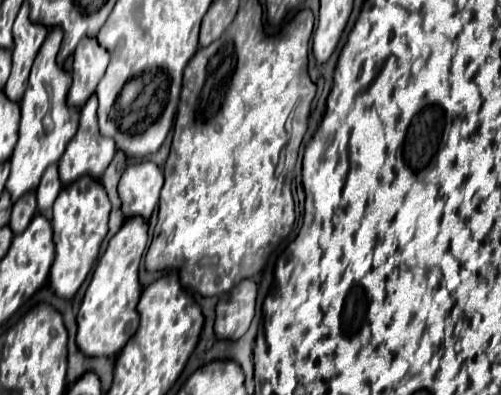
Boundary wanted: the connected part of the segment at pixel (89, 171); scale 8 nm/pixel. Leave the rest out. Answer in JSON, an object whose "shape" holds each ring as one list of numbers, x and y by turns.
{"shape":[[91,96,87,100,87,104,81,108,81,120,79,120,79,130,73,136,73,140,69,142,65,154,59,160,59,178,63,180,63,184,71,184,81,176,91,176,95,180,99,180,103,176,103,172,107,170,109,162,115,156,115,140,105,138,99,134,97,128,97,96]]}

